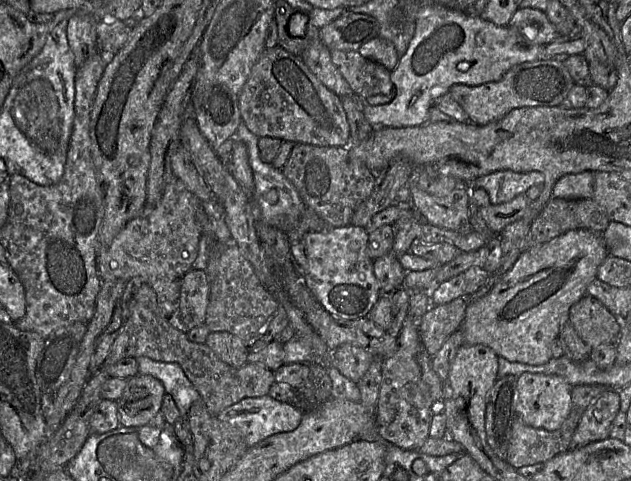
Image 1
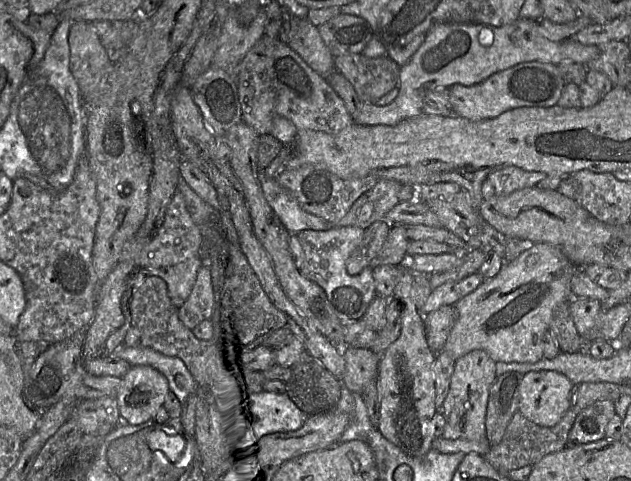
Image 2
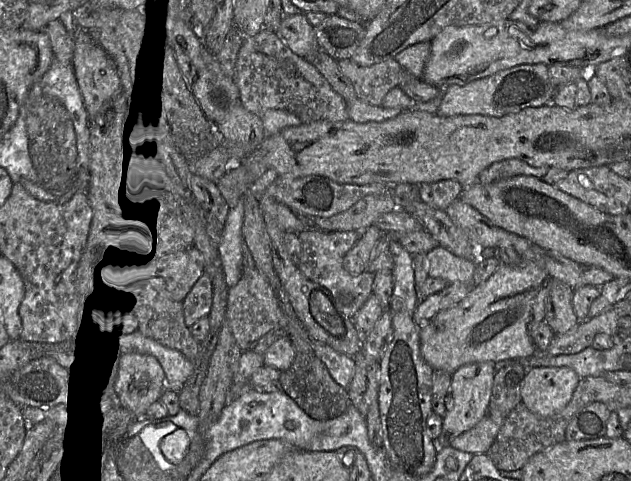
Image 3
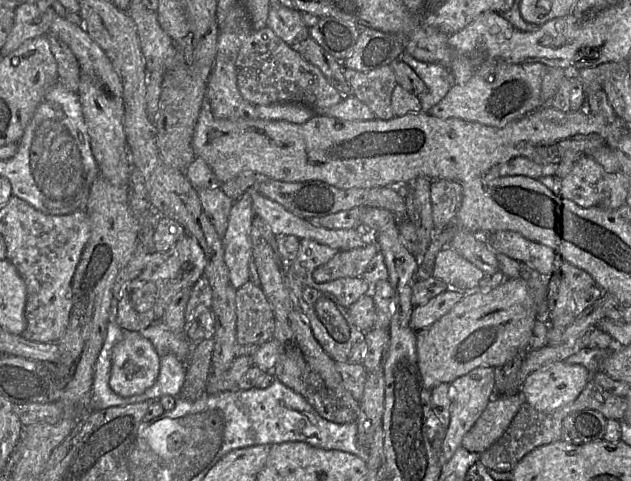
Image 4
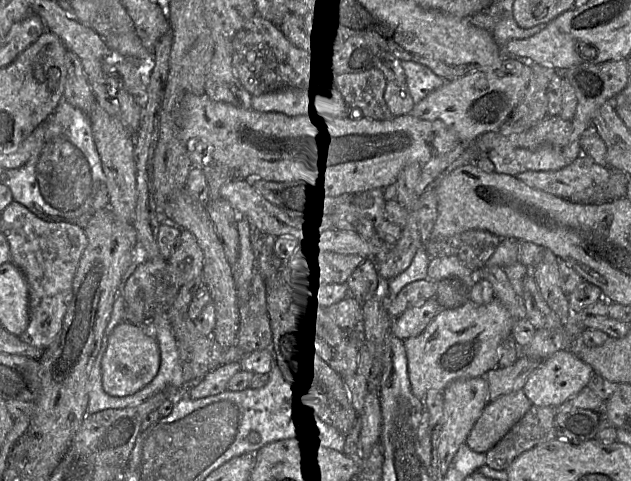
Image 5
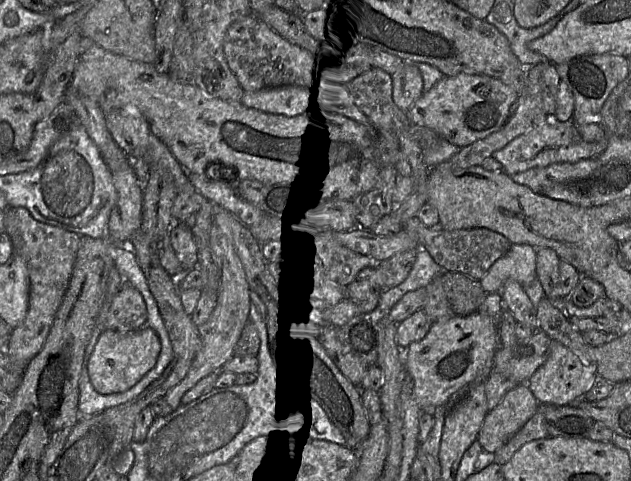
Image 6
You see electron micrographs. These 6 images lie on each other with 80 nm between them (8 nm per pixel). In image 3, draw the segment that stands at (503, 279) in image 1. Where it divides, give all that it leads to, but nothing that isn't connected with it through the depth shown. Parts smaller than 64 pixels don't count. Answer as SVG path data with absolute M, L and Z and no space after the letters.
M533 262L524 267L500 263L497 271L472 290L454 306L439 311L420 328L420 351L423 359L434 369L452 375L459 367L474 362L498 362L529 358L537 352L535 329L545 320L546 298L552 278L544 268Z

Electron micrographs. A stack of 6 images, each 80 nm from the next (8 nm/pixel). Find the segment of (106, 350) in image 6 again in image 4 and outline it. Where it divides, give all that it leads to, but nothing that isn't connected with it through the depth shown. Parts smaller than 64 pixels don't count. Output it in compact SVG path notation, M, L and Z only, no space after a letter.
M139 331L125 332L113 347L110 388L119 396L141 394L157 380L160 355Z

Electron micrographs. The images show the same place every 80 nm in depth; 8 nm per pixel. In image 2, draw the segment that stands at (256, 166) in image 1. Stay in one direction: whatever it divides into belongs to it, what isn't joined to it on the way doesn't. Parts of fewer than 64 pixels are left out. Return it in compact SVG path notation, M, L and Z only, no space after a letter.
M258 169L263 195L283 226L292 234L302 230L325 231L332 224L321 217L305 211L293 197L282 187L276 178L267 177Z

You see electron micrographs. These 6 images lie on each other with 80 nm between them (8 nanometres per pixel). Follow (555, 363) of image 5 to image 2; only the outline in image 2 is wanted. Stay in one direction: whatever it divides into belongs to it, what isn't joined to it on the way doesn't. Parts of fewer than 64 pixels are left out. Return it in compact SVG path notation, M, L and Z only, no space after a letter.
M529 371L520 383L517 411L537 425L552 427L569 408L574 387L567 376L557 371Z

